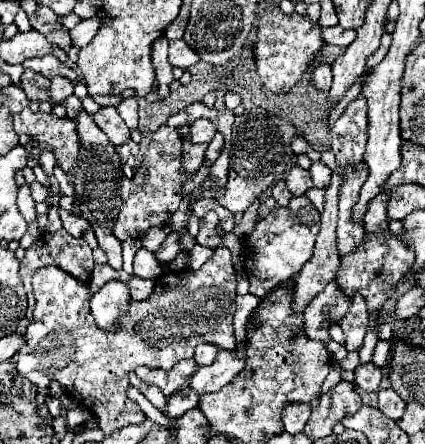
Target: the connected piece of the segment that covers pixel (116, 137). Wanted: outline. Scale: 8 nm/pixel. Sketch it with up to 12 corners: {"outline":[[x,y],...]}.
{"outline":[[101,107],[93,115],[113,145],[131,141],[129,129],[115,107]]}

